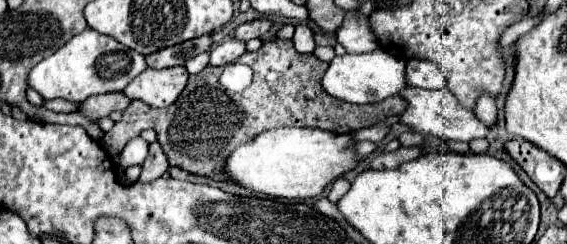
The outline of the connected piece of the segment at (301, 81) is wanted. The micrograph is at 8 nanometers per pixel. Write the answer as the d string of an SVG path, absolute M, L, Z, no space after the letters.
M291 40L265 42L257 52L245 52L241 56L241 62L249 64L255 70L251 86L243 92L227 92L219 88L219 76L223 68L207 66L203 72L189 76L185 92L177 98L175 104L167 108L151 108L139 100L131 102L123 110L123 118L115 122L111 132L103 136L105 150L111 156L119 156L123 146L131 138L139 136L139 126L143 126L143 130L153 128L171 166L179 166L189 174L221 180L219 172L223 168L223 160L227 158L227 152L231 152L235 144L251 140L251 136L267 128L311 124L311 128L347 134L373 126L377 120L395 116L403 110L403 100L399 100L397 96L391 96L379 104L365 106L349 104L329 96L319 84L323 70L327 70L327 64L313 54L295 52Z

